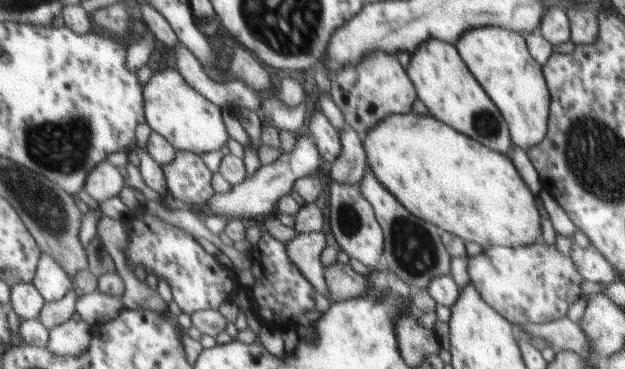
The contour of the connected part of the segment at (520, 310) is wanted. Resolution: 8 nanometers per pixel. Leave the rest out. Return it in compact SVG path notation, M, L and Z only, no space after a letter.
M542 239L519 247L493 247L469 259L468 272L471 283L479 289L482 297L496 312L507 317L512 324L541 325L566 317L568 308L580 298L582 274L575 267L574 261L558 251L555 244L548 245Z

